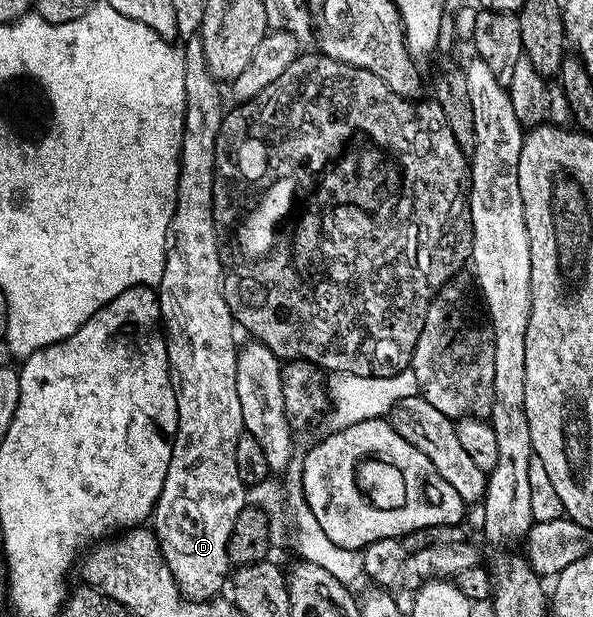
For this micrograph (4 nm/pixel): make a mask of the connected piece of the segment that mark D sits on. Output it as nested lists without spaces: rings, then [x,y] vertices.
[[[195,36],[185,39],[184,49],[180,54],[180,61],[184,71],[180,78],[180,94],[184,99],[184,113],[180,118],[180,149],[178,151],[177,165],[178,203],[174,209],[174,215],[170,221],[170,227],[166,230],[166,263],[164,264],[162,279],[158,281],[156,287],[158,307],[162,313],[160,322],[164,327],[166,351],[168,352],[168,360],[170,361],[170,377],[172,379],[172,385],[178,396],[178,431],[174,437],[172,460],[168,464],[168,476],[164,476],[164,488],[160,492],[158,502],[154,505],[152,529],[154,534],[158,537],[158,547],[162,549],[164,560],[168,564],[168,568],[176,580],[178,590],[181,592],[183,599],[209,600],[211,598],[219,597],[219,595],[223,593],[222,585],[224,585],[225,582],[227,585],[228,579],[231,577],[232,567],[230,564],[228,544],[230,543],[230,537],[232,536],[232,528],[234,527],[236,516],[240,516],[240,512],[248,505],[248,487],[246,483],[240,480],[240,472],[236,472],[236,444],[238,443],[240,435],[244,433],[241,420],[239,393],[236,392],[236,364],[239,347],[236,343],[234,344],[234,330],[236,331],[234,316],[230,313],[228,304],[222,295],[220,252],[217,251],[217,234],[214,231],[213,222],[213,180],[214,165],[216,164],[216,136],[220,136],[220,124],[222,123],[222,116],[224,113],[224,105],[222,106],[223,87],[220,85],[219,81],[212,76],[212,72],[209,71],[208,63],[205,59],[204,48],[202,47],[201,37]]]

